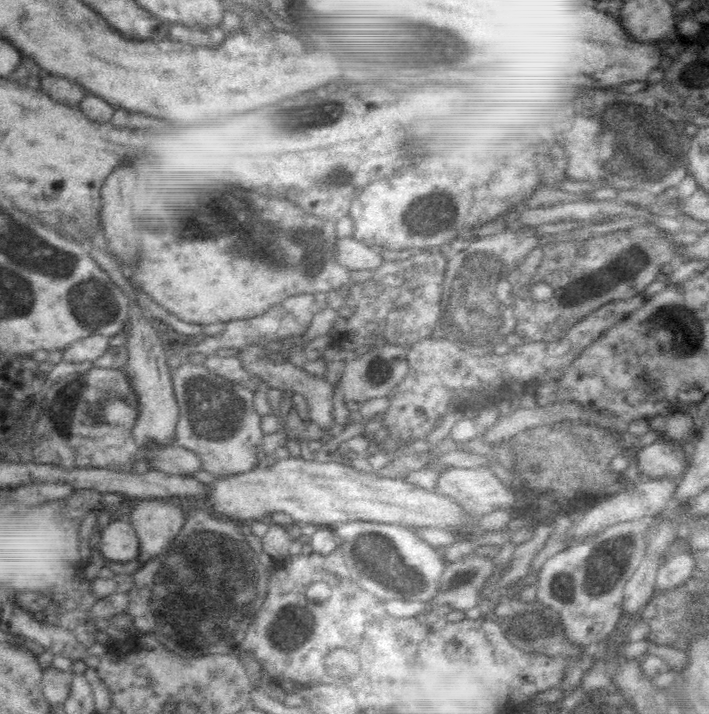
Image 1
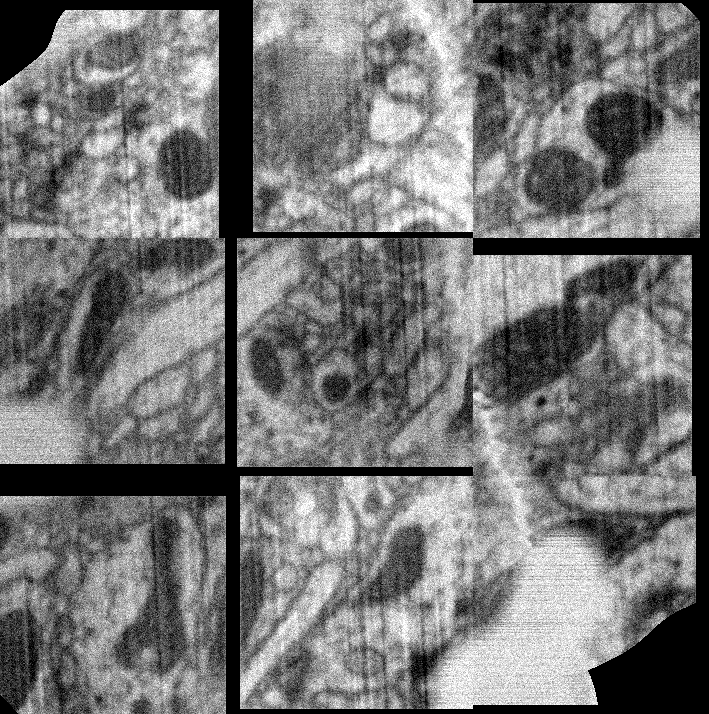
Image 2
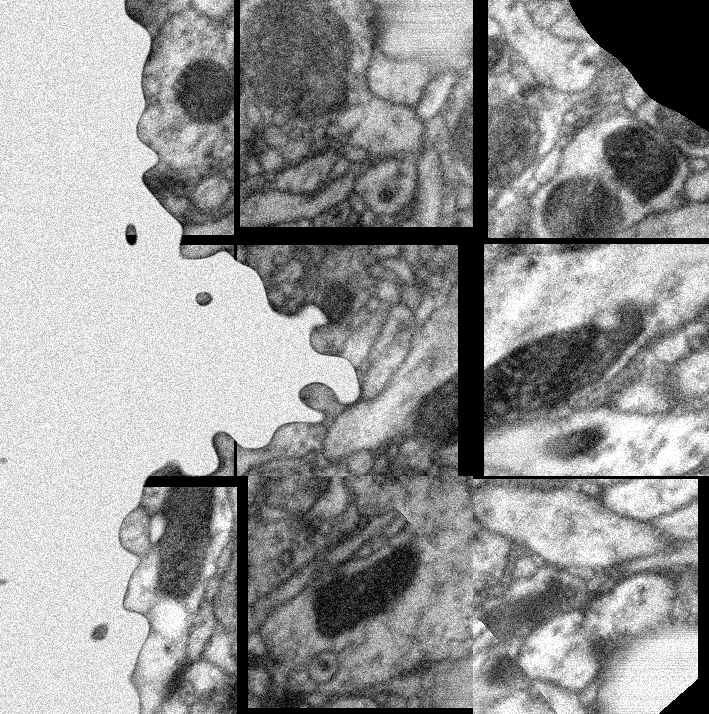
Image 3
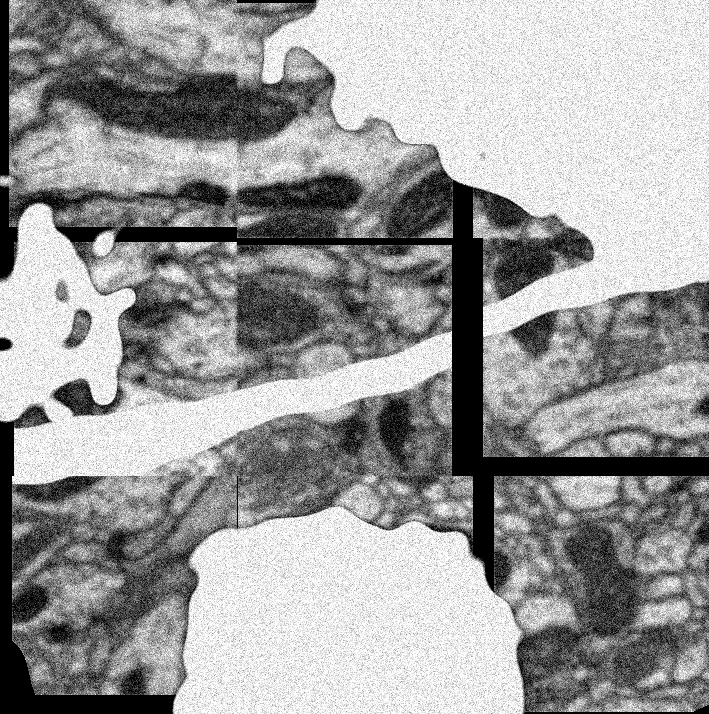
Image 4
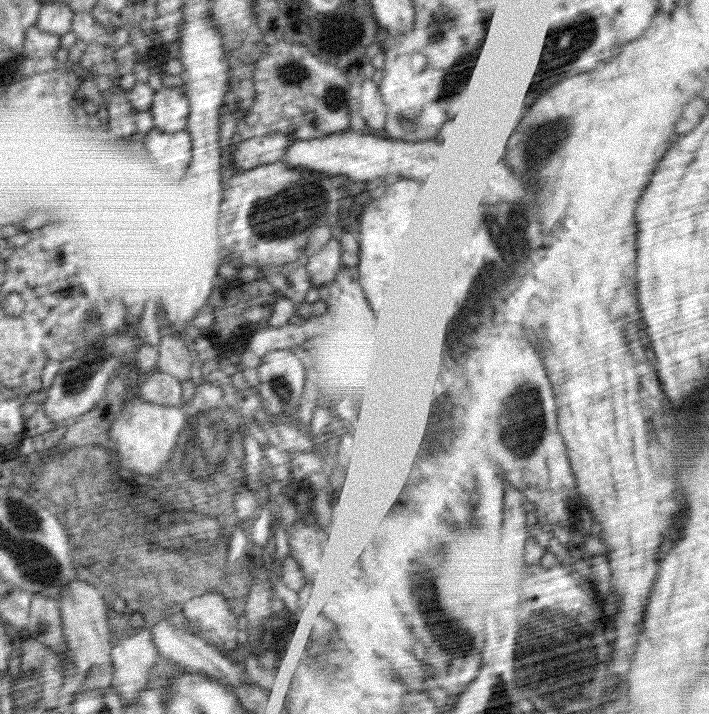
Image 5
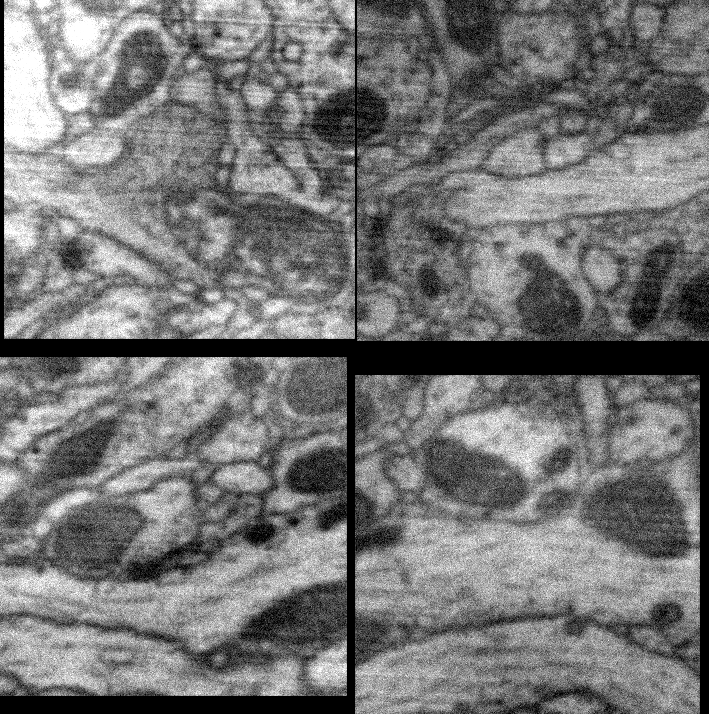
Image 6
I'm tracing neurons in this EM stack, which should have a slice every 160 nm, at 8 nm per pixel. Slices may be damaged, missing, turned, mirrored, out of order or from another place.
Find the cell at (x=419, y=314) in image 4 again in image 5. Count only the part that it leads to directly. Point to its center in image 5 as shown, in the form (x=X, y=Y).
(x=346, y=300)

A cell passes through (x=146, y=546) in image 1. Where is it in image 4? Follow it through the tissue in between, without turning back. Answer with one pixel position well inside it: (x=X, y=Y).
(x=594, y=484)

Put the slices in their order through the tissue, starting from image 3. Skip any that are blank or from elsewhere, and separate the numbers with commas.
3, 2, 1, 5, 6, 4

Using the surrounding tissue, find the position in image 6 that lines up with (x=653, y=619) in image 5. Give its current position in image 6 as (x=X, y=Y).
(x=141, y=632)

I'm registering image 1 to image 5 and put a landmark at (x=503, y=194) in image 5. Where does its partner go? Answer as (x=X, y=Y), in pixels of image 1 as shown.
(x=135, y=247)

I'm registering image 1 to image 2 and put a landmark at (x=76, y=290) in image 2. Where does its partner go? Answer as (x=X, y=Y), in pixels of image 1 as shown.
(x=479, y=610)

